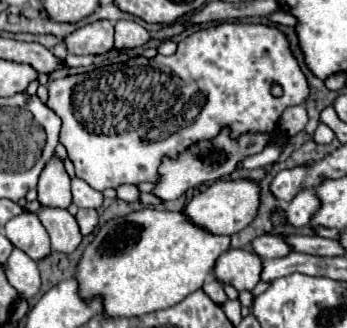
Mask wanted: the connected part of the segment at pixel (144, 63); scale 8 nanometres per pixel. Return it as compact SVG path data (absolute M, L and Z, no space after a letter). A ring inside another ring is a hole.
M220 22L216 26L210 28L202 28L198 32L192 32L190 36L186 36L184 40L178 42L178 50L172 56L162 56L158 54L154 58L154 66L150 58L144 56L136 56L130 58L126 62L118 62L118 64L110 64L104 68L96 68L84 74L74 74L74 76L64 76L58 80L50 80L48 82L48 108L60 116L62 120L62 132L60 132L60 144L68 150L68 158L72 160L74 168L76 168L76 176L84 182L88 182L94 190L106 190L106 188L118 188L122 184L140 184L140 182L156 182L156 178L160 178L158 166L162 162L162 158L178 158L184 150L188 150L190 146L194 146L196 142L202 140L212 140L216 138L216 134L220 134L220 130L224 130L224 126L228 126L228 130L232 130L232 138L238 138L240 134L266 134L272 132L282 116L282 112L288 106L298 106L304 104L306 98L310 96L310 86L308 80L296 60L296 56L290 50L290 40L284 32L280 32L276 26L268 26L268 24L250 24L250 22ZM280 84L282 86L282 96L274 96L272 94L272 86ZM150 130L160 130L160 138L158 140L148 140L148 132Z

